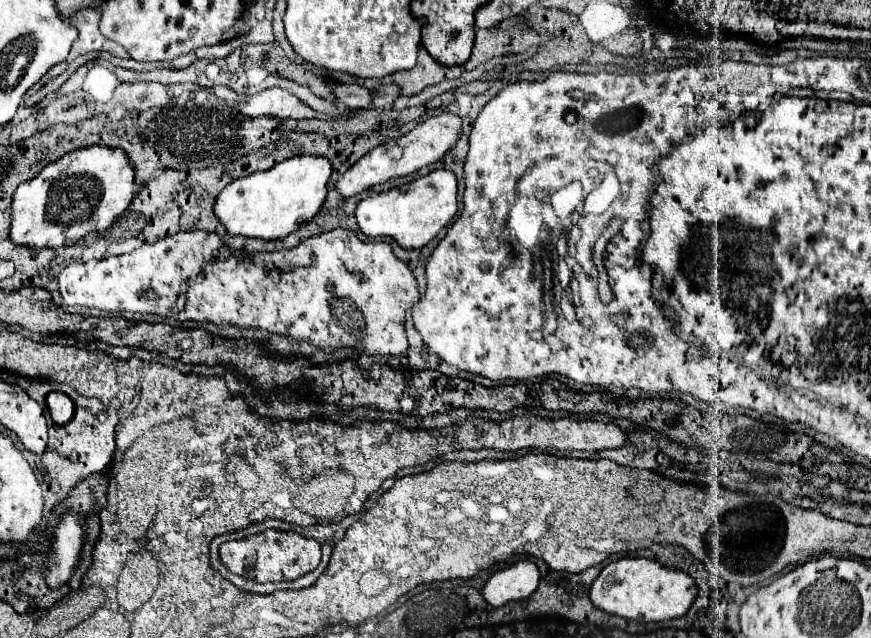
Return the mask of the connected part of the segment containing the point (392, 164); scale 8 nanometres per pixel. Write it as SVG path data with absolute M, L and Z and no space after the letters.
M440 114L440 116L428 118L426 122L416 126L412 132L408 132L396 140L390 140L386 144L380 144L374 150L370 150L368 154L364 154L336 182L336 192L342 198L350 198L350 196L356 196L356 194L360 194L376 184L382 184L390 178L408 176L412 172L416 172L418 168L440 160L456 144L456 140L460 136L460 128L462 128L462 120L460 120L460 116L454 116L454 114Z

